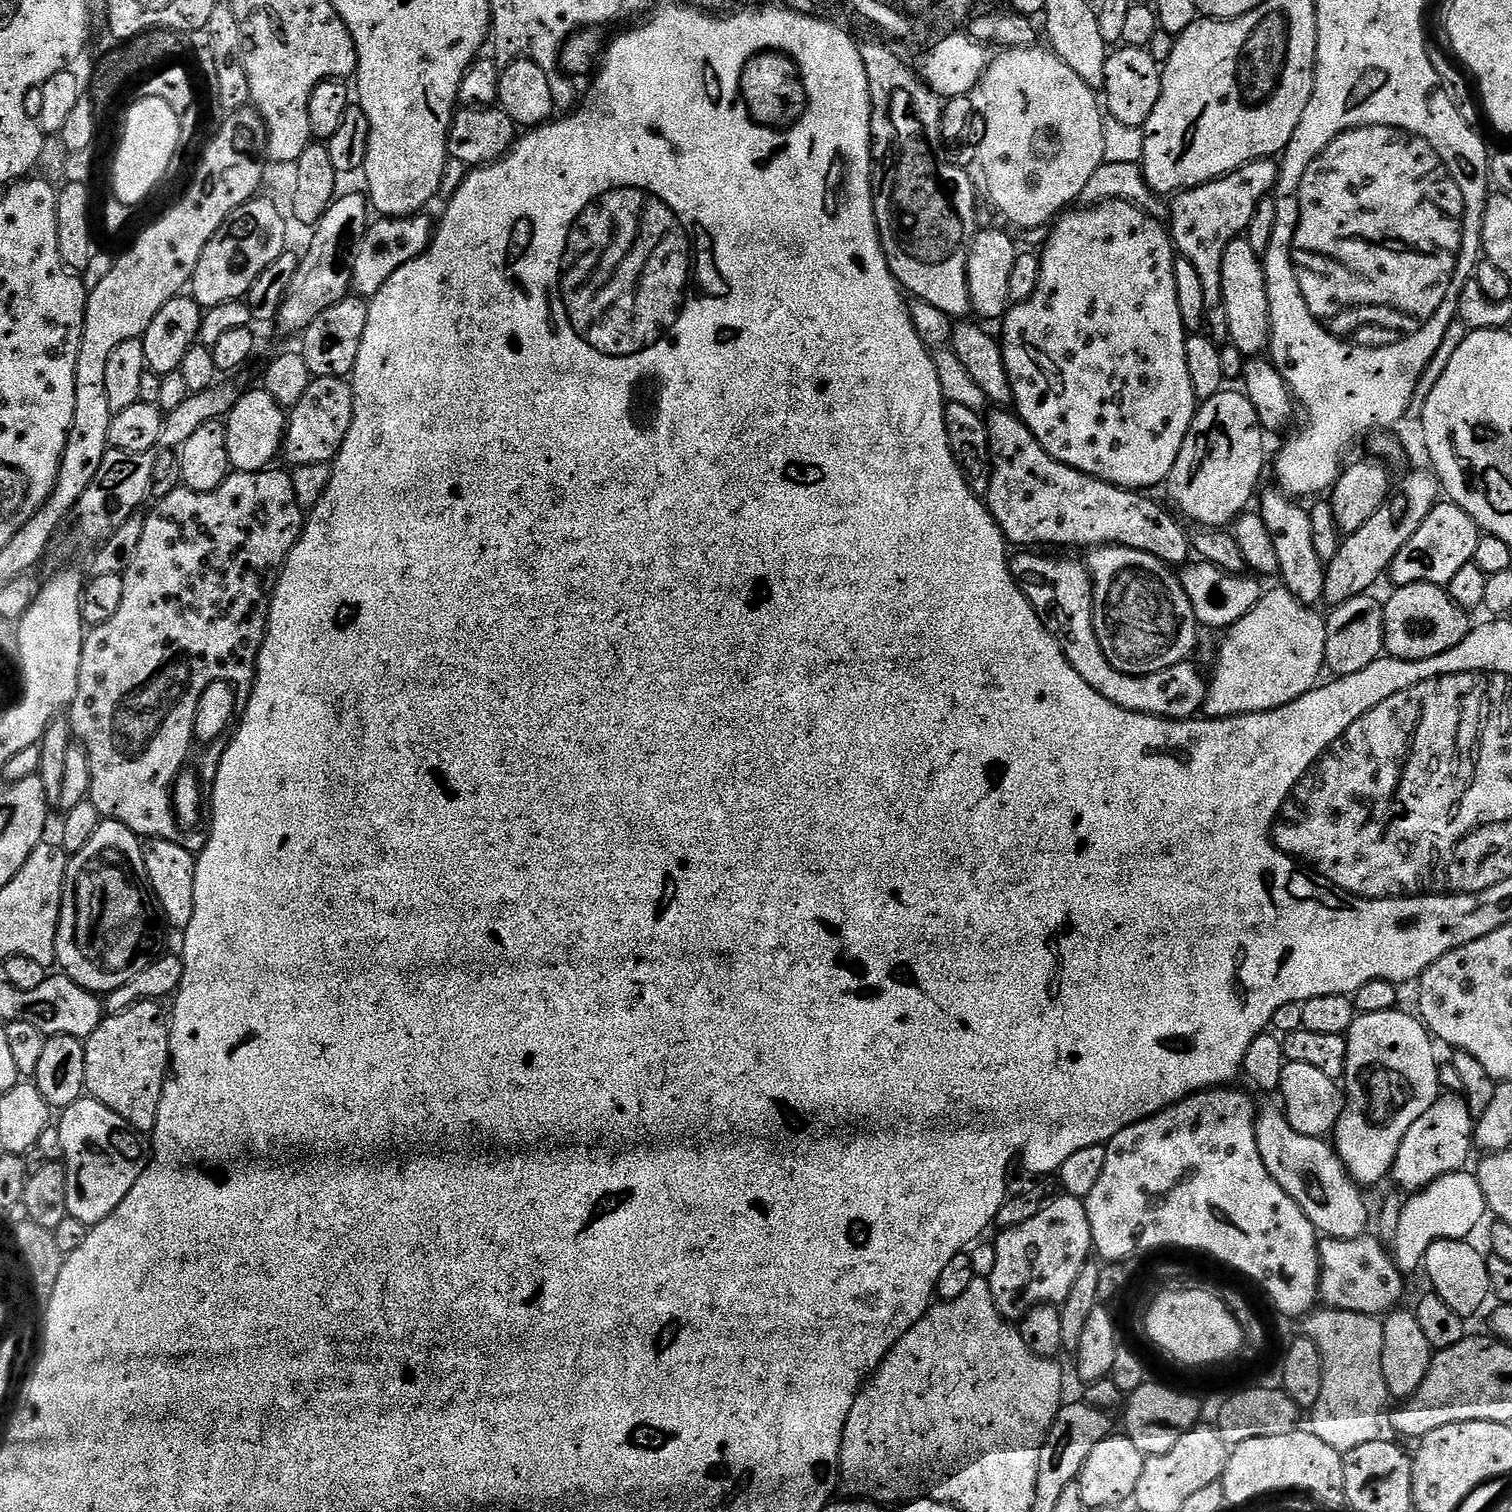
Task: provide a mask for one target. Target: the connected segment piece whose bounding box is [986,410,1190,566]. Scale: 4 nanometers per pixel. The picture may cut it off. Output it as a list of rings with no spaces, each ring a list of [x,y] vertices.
[[[1008,410],[990,412],[986,419],[992,477],[986,503],[1009,545],[1073,544],[1091,550],[1120,544],[1154,554],[1169,566],[1189,563],[1185,525],[1180,525],[1181,521],[1162,505],[1155,504],[1148,497],[1151,495],[1108,484],[1050,458],[1019,416]]]

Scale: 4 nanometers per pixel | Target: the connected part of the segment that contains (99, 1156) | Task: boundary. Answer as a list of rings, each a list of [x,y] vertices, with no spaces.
[[[78,1099],[63,1109],[61,1116],[64,1117],[58,1121],[58,1127],[64,1151],[68,1214],[78,1218],[78,1222],[95,1226],[114,1214],[126,1194],[134,1190],[134,1182],[144,1172],[146,1148],[140,1145],[141,1137],[126,1121],[97,1100]]]

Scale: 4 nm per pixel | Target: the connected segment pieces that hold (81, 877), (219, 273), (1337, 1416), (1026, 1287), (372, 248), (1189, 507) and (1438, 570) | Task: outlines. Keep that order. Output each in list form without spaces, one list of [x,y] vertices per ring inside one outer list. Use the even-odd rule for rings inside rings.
[[[101,819],[94,838],[90,838],[90,842],[68,861],[56,935],[56,964],[59,971],[93,994],[117,992],[138,978],[138,974],[142,974],[142,970],[149,968],[152,961],[157,959],[156,939],[160,932],[156,929],[156,916],[158,920],[158,905],[146,874],[141,837],[122,826],[122,822]]]
[[[253,198],[234,210],[202,250],[190,281],[191,299],[201,309],[222,306],[222,302],[231,300],[244,300],[256,279],[289,247],[283,214],[270,201],[260,199]]]
[[[1316,1310],[1299,1324],[1299,1331],[1316,1343],[1322,1358],[1322,1394],[1310,1409],[1310,1431],[1341,1454],[1381,1439],[1390,1408],[1386,1378],[1382,1378],[1383,1323],[1366,1314]]]
[[[1067,1194],[1057,1195],[1030,1222],[1003,1229],[999,1235],[994,1240],[994,1270],[987,1282],[998,1310],[1009,1322],[1018,1322],[1037,1304],[1063,1304],[1094,1252],[1084,1201]]]
[[[428,214],[380,218],[377,221],[360,240],[352,258],[351,291],[361,298],[376,296],[386,278],[390,278],[390,274],[402,270],[402,266],[406,266],[408,262],[414,262],[432,245],[434,220],[431,220]]]
[[[1225,390],[1203,401],[1166,481],[1166,489],[1180,507],[1179,515],[1189,516],[1193,525],[1205,528],[1231,525],[1251,505],[1251,500],[1253,503],[1261,487],[1264,435],[1258,414],[1243,391]]]
[[[1448,500],[1438,502],[1418,528],[1417,534],[1395,556],[1388,576],[1395,587],[1416,584],[1446,586],[1463,566],[1471,563],[1481,535],[1477,524],[1461,507]]]

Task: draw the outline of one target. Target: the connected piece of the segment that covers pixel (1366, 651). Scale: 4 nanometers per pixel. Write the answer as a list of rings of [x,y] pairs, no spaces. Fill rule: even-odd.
[[[1365,594],[1350,598],[1350,602],[1345,604],[1337,604],[1331,609],[1332,613],[1327,613],[1326,623],[1328,633],[1326,634],[1326,654],[1324,662],[1327,671],[1333,677],[1349,676],[1350,674],[1358,674],[1358,670],[1366,670],[1366,666],[1370,666],[1376,660],[1381,659],[1382,653],[1385,651],[1384,646],[1384,604],[1375,600],[1375,595]]]

